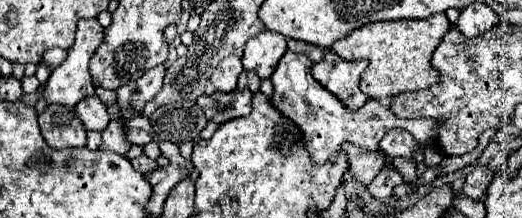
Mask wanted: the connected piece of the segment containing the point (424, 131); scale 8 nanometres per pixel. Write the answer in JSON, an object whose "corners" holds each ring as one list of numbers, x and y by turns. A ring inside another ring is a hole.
{"corners":[[287,50,283,54,283,58,279,60,275,72,271,74,271,82,275,88,271,102,281,114,291,118,299,126,299,130,303,130,305,146,315,164,323,164,333,154,337,154,345,140,363,150,379,150,379,146,377,146,379,140,393,128,407,130,417,140,429,140,429,142,435,140,435,132,437,132,435,120,433,122,427,118,401,120,401,118,395,118,395,114,391,114,389,106,381,106,375,100,369,100,363,108,359,108,355,112,347,110,343,106,343,102,339,102,331,92,327,92,323,86,319,86,319,82,309,72,309,64,311,64,311,60,307,56]]}

